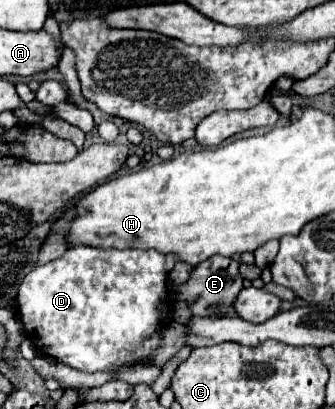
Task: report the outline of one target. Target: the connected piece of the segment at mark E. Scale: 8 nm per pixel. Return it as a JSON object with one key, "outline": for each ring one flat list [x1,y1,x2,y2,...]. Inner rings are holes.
{"outline":[[212,255,210,259,202,261,200,265,194,267,190,279,176,287,176,299,180,301,188,301,192,315,194,317,212,317,212,319,220,319,224,317,224,313,234,305,238,293,242,291,242,275,238,271,240,263,232,257,222,257,222,255]]}

